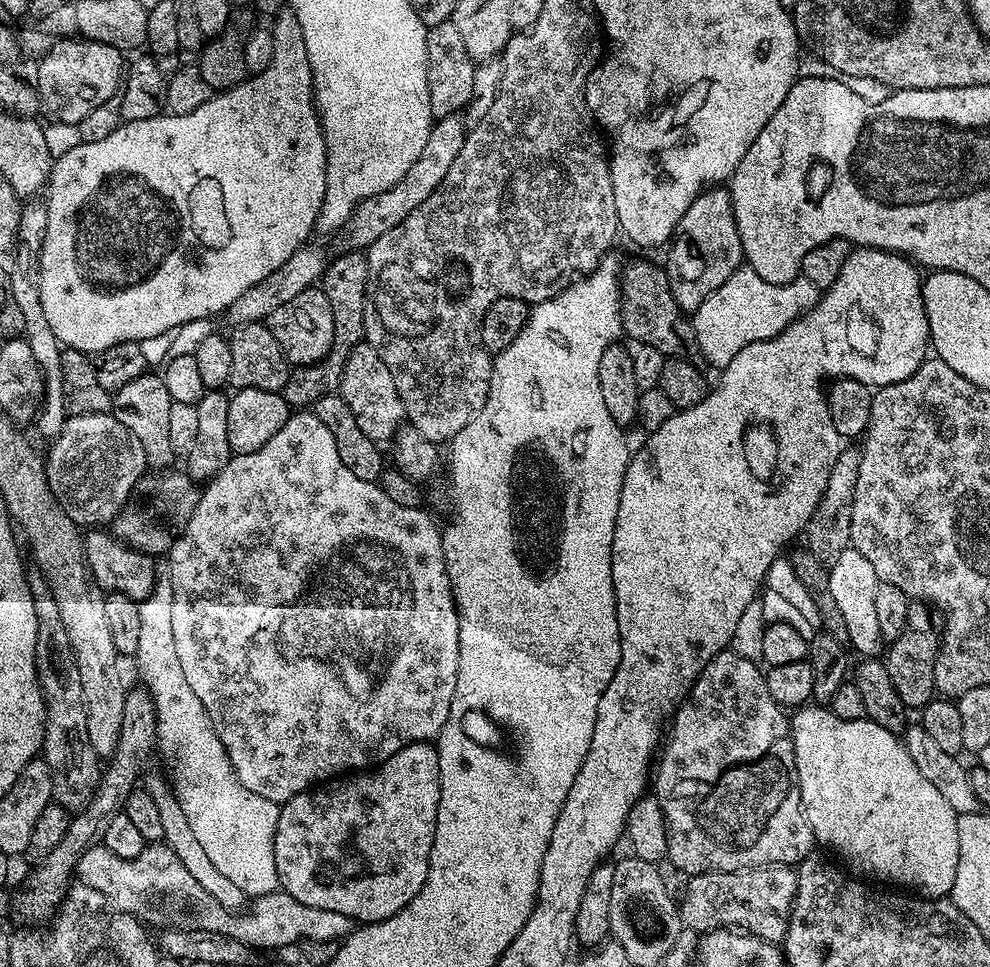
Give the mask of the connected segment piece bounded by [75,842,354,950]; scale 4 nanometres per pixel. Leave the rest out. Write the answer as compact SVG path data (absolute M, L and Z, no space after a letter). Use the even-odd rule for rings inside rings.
M163 842L149 843L142 854L138 854L138 858L129 860L118 858L118 854L110 854L103 843L95 844L82 854L76 864L75 875L79 883L103 894L113 908L130 913L145 925L157 924L160 930L210 930L247 944L252 950L277 950L305 940L340 942L354 930L354 921L346 914L318 910L318 906L306 906L306 902L298 902L298 898L290 898L290 894L282 890L255 897L243 914L226 909L210 898L210 894L206 894L198 882L194 882L194 877L190 870L186 870L186 866L182 866L178 854L174 854L174 850Z

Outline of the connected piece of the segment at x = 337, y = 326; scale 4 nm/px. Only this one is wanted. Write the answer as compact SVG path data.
M347 250L324 269L322 287L334 314L334 342L332 348L317 364L305 364L289 371L283 398L289 406L312 406L318 398L339 393L342 370L356 346L364 340L366 318L366 286L368 285L368 257L360 250Z

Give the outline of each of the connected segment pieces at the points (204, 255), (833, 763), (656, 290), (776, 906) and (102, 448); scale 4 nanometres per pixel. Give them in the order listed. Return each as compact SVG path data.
M285 10L271 21L270 31L276 40L276 49L264 72L249 75L236 87L212 95L206 103L198 106L198 110L190 110L190 114L161 114L145 120L122 122L114 134L102 138L102 142L80 142L77 148L55 157L46 185L48 217L40 251L40 297L42 310L46 310L46 322L50 322L50 330L54 330L64 348L99 354L115 344L145 342L171 328L180 328L219 312L221 315L231 304L238 302L246 290L270 278L299 248L309 243L308 235L313 235L316 219L322 212L322 198L326 198L326 142L320 114L316 111L316 93L312 91L312 71L302 25L291 10Z
M801 706L791 713L790 725L792 728L792 741L794 742L794 758L796 759L796 773L800 787L800 804L804 808L804 817L810 826L815 843L825 844L833 848L852 868L857 868L865 877L877 876L885 880L885 885L901 884L901 889L911 890L924 898L944 898L949 895L954 886L954 874L958 874L958 822L957 814L950 808L945 798L938 794L937 787L926 780L925 775L918 770L910 754L907 753L903 739L897 733L878 726L867 718L862 720L843 720L838 718L831 710L824 706Z
M640 260L623 269L620 283L620 322L625 337L636 340L637 345L654 346L670 360L692 360L701 355L700 343L696 341L693 321L674 302L668 273L663 267Z
M766 864L763 868L747 868L733 872L703 872L688 876L684 893L679 893L680 922L685 929L697 934L712 932L716 928L731 928L773 942L783 941L796 897L796 874L791 867Z
M103 412L102 414L82 414L81 416L69 416L64 421L62 430L51 441L52 444L46 452L46 463L44 472L48 476L48 485L62 510L81 526L108 526L120 515L129 503L132 491L136 488L136 483L144 476L144 471L149 471L148 456L142 450L142 442L138 442L118 422L115 416Z

